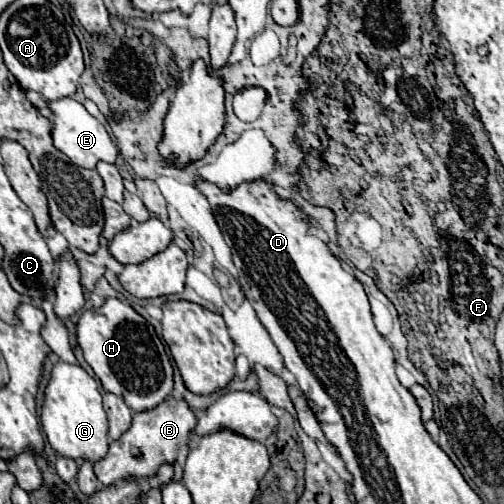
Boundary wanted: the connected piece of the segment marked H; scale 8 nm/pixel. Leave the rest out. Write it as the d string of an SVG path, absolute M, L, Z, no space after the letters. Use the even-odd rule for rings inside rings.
M107 299L99 309L87 309L77 323L77 341L85 361L109 393L125 399L131 411L147 411L173 391L173 369L155 329L125 301Z

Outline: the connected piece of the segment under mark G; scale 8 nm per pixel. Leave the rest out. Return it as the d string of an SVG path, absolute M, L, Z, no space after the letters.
M57 361L51 369L41 407L41 425L51 447L71 459L97 461L107 455L107 415L97 381L81 367Z

